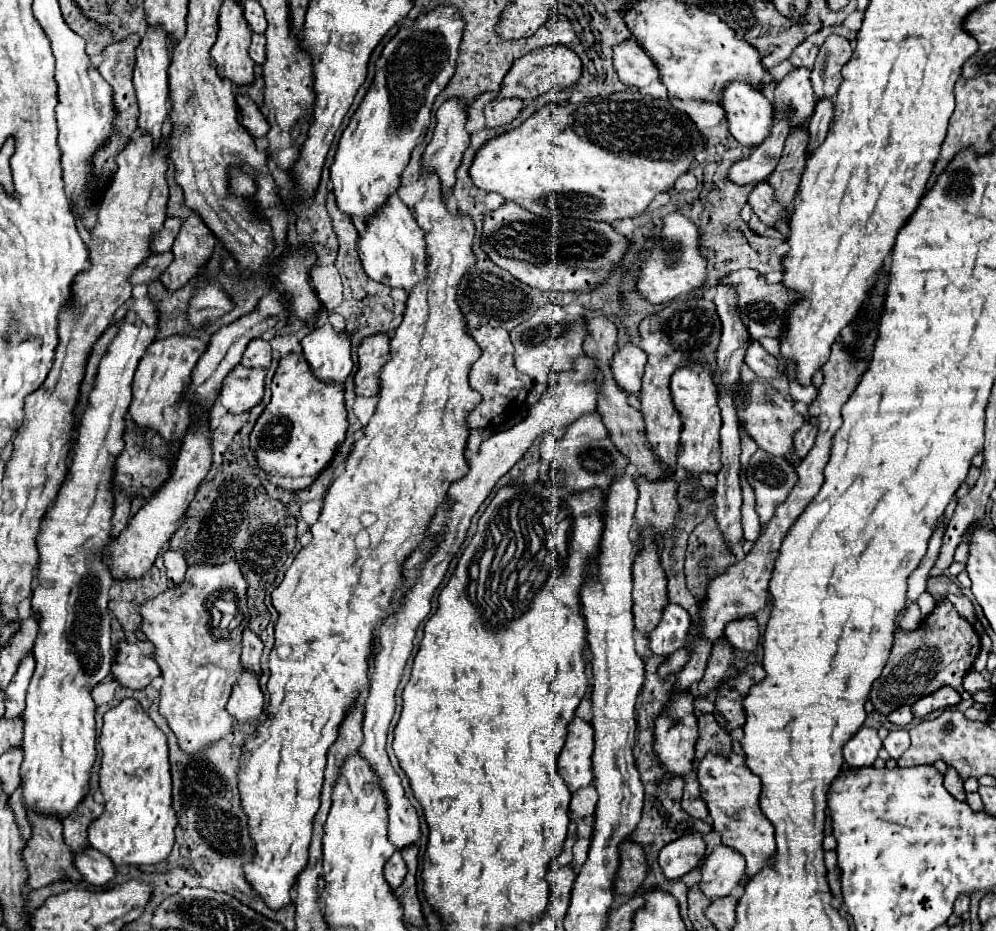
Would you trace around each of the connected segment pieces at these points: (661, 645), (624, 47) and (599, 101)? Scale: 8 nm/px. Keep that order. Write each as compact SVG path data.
M668 604L664 608L662 620L658 626L648 634L650 650L658 656L670 656L672 652L686 646L690 628L690 616L682 606Z
M628 38L626 42L614 46L612 64L626 86L636 86L640 90L646 88L652 80L658 80L658 70L654 62L634 38Z
M616 92L566 106L546 104L518 128L486 140L478 148L468 174L480 190L496 192L544 218L570 216L614 222L642 214L656 194L672 190L676 178L688 172L694 154L700 150L704 150L702 134L670 100L656 100L640 92Z

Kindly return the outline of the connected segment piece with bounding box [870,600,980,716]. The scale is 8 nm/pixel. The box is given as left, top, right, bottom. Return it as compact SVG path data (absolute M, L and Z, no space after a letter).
M948 600L940 602L932 610L932 614L920 622L916 630L910 632L902 628L896 630L890 660L870 692L870 700L876 712L888 716L902 704L912 706L918 698L924 698L936 688L942 686L952 686L954 690L960 688L962 678L972 668L978 652L980 652L980 636L976 634L972 624L966 618L962 618Z

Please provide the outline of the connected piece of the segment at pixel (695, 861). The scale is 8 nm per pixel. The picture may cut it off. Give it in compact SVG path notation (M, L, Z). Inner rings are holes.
M686 834L664 846L658 862L666 878L678 880L692 868L700 866L704 858L706 858L706 844L702 834Z

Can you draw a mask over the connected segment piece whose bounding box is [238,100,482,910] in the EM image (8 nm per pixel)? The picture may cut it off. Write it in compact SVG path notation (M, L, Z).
M460 100L444 102L438 108L436 118L438 124L434 136L422 154L422 172L434 174L426 176L426 194L422 202L414 206L416 222L426 236L430 258L428 278L410 290L406 312L390 340L390 360L380 370L376 412L364 428L364 436L356 440L344 472L334 478L324 496L320 518L310 528L314 538L296 554L282 584L272 592L278 620L276 642L268 658L268 718L256 728L256 734L248 736L244 742L238 768L240 802L248 816L250 838L254 842L254 860L244 866L244 874L246 882L250 882L262 902L272 910L282 910L292 902L290 890L296 884L298 874L306 868L312 818L320 806L326 752L334 744L346 712L358 702L370 684L368 670L372 644L378 636L378 626L382 626L382 620L392 612L390 604L394 590L402 584L402 566L424 540L428 524L436 514L436 508L446 500L450 484L466 476L468 470L464 458L468 438L466 416L482 400L478 392L468 386L468 372L474 358L480 356L480 348L464 332L466 320L458 310L456 288L462 274L474 264L472 240L476 230L468 216L450 214L446 210L442 194L446 196L454 188L456 168L470 144L470 134L464 130L468 116L466 106Z

